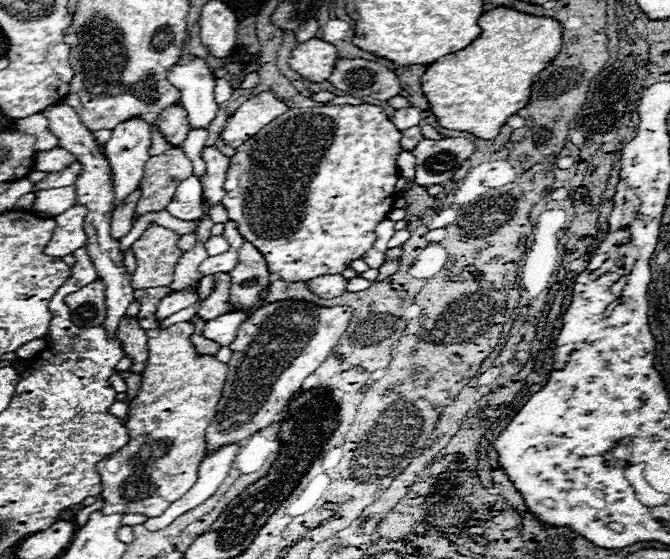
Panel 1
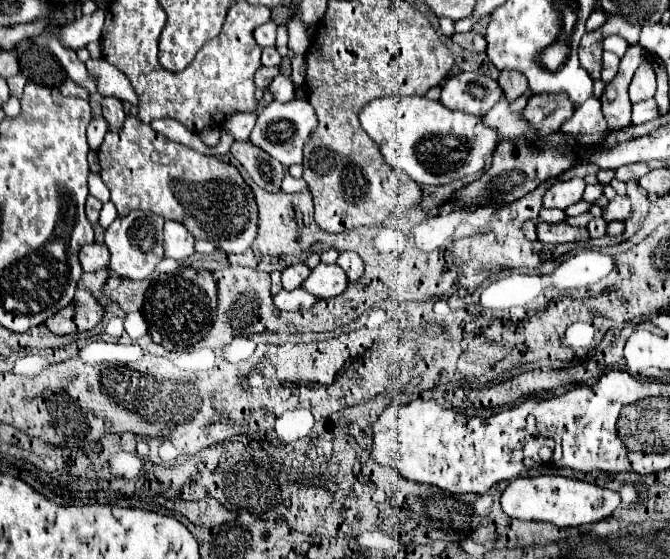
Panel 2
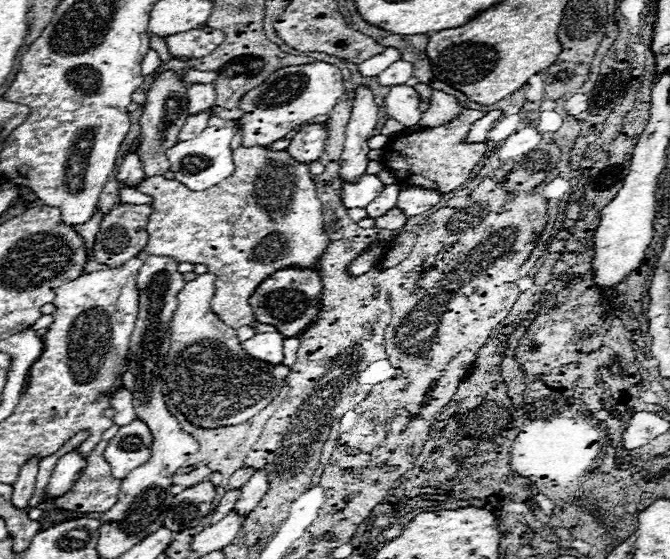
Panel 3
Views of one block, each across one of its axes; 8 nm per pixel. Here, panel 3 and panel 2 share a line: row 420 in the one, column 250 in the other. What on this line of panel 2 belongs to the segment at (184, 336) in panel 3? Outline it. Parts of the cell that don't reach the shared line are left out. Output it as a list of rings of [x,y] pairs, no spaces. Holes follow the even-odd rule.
[[[128,116],[120,132],[108,132],[104,142],[98,148],[102,180],[110,188],[110,200],[114,202],[118,216],[126,216],[134,210],[152,210],[154,214],[164,216],[166,220],[182,222],[196,238],[210,240],[216,248],[228,254],[246,252],[256,238],[258,224],[258,208],[254,202],[254,194],[250,186],[242,180],[236,166],[226,164],[216,156],[204,156],[184,144],[172,142],[152,130],[152,126],[140,122],[136,116]]]

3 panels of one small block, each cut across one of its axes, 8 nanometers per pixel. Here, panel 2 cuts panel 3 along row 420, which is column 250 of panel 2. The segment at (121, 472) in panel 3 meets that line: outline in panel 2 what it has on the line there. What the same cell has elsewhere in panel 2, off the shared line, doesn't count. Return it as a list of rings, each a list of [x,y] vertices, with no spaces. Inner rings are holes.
[[[294,98],[290,102],[272,100],[258,114],[256,126],[250,132],[248,140],[252,144],[256,144],[258,148],[262,148],[264,152],[268,152],[270,156],[274,156],[276,160],[280,160],[288,168],[292,164],[302,164],[302,146],[316,126],[318,126],[318,120],[316,120],[314,108],[308,104],[308,100],[304,100],[304,98]]]

